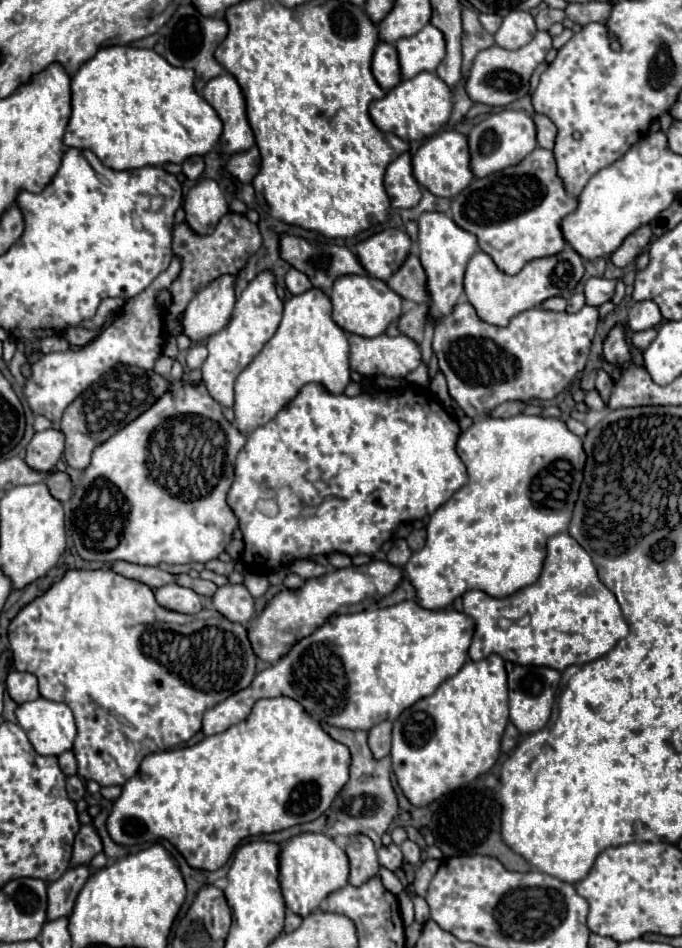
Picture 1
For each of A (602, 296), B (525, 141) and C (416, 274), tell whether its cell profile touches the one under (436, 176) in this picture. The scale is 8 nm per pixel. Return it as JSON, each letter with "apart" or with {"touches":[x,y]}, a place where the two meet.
{"A":"apart","B":{"touches":[469,156]},"C":"apart"}

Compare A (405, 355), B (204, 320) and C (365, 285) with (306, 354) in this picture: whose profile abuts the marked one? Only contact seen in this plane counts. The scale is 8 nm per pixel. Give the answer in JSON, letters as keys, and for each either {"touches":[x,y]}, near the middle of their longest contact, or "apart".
{"A":{"touches":[349,351]},"B":"apart","C":{"touches":[333,318]}}

